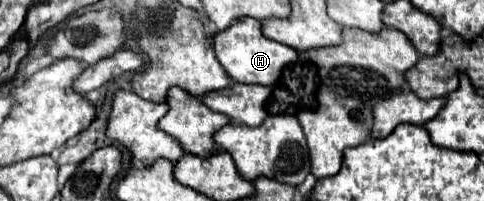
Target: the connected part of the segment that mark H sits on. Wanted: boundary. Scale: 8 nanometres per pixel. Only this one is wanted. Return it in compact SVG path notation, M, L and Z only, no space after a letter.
M237 20L231 24L231 28L215 34L215 54L225 68L225 72L235 80L243 84L265 84L271 86L279 80L283 68L295 64L299 60L299 54L283 46L275 40L269 40L263 36L263 26L259 20Z

